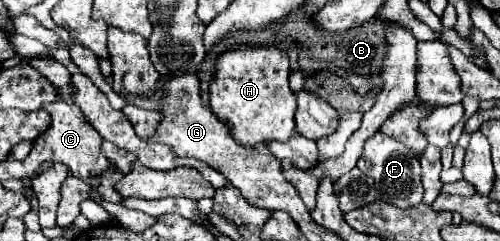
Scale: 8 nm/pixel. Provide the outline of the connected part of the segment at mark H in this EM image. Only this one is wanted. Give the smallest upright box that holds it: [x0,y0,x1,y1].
[210,45,296,147]

